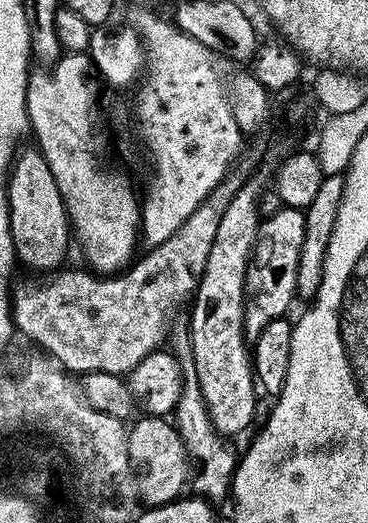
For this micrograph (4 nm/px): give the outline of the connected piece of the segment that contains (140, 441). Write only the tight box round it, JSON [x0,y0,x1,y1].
[129,415,191,507]

